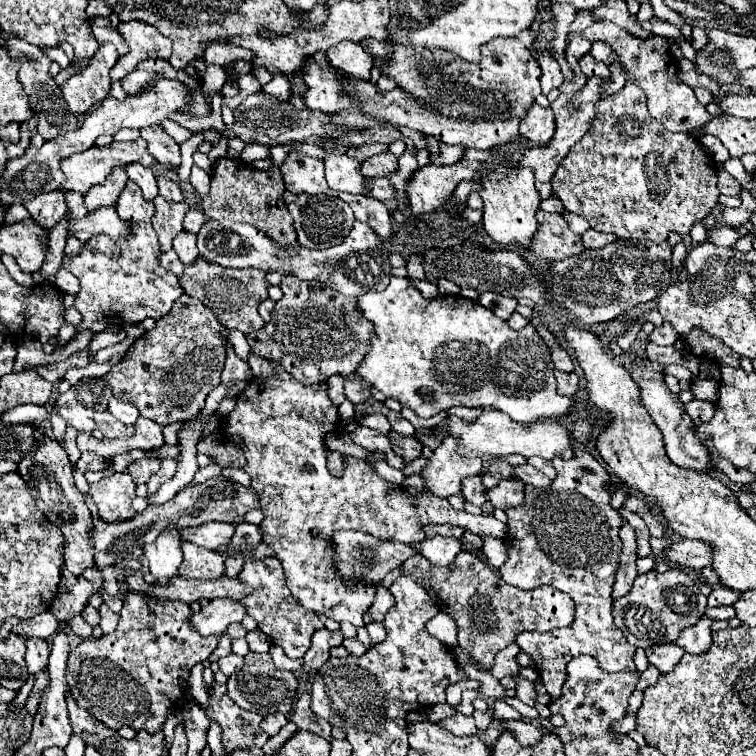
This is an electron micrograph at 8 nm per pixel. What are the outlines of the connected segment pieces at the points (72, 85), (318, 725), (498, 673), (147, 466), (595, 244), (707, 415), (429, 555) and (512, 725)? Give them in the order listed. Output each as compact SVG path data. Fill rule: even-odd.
M102 44L90 58L88 68L74 74L60 86L72 114L88 114L110 94L110 70L118 58L120 54L114 44Z
M302 694L302 698L296 702L296 710L294 714L290 716L290 720L300 728L300 730L308 730L308 732L314 732L326 740L332 740L332 726L318 718L312 710L310 710L310 696L308 694Z
M514 642L510 646L506 646L498 656L496 656L496 664L490 670L498 680L504 676L516 676L518 674L518 662L516 662L516 654L520 652L520 646Z
M142 458L142 460L136 460L132 462L126 472L134 478L136 484L146 484L150 480L152 474L156 474L160 468L160 460L150 460L150 458Z
M588 230L586 234L582 234L586 248L602 248L602 246L614 242L616 238L618 236L614 236L614 234L602 234L602 232L594 232L594 230Z
M692 400L684 405L688 416L696 422L708 422L715 414L716 405L701 400Z
M434 536L428 538L420 544L412 544L418 554L422 554L430 564L434 566L446 566L454 562L454 556L460 552L462 544L456 538L444 538L444 536Z
M494 716L494 720L498 720L504 726L504 732L510 732L522 746L534 746L542 740L542 730L528 724L528 722L516 722L516 720L502 720L498 716Z

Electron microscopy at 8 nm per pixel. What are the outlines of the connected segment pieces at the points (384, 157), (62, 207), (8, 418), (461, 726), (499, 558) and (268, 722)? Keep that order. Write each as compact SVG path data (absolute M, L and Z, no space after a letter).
M392 152L376 154L376 156L368 158L368 160L364 160L362 170L364 170L370 178L390 178L390 176L398 170L396 156L392 156Z
M58 190L36 196L34 200L30 200L30 204L24 204L24 206L30 212L30 216L44 228L54 228L54 224L58 224L68 214L66 198Z
M23 404L4 412L1 420L9 424L22 424L36 421L41 422L46 416L47 412L43 406Z
M454 714L454 716L446 718L446 720L442 720L440 724L442 724L446 730L452 730L456 736L474 736L474 734L478 732L472 716Z
M484 538L484 554L492 568L500 568L506 562L506 544L498 538Z
M274 712L274 714L268 714L264 720L262 720L262 730L268 734L268 736L274 736L278 734L278 730L286 724L286 716L282 712Z

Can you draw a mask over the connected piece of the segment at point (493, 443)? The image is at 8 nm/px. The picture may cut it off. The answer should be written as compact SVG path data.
M486 410L482 412L474 422L466 422L456 416L446 416L438 422L438 432L444 432L444 436L452 436L458 442L458 454L460 456L508 456L508 454L522 454L526 458L540 456L544 460L552 460L556 456L560 458L570 458L572 456L572 446L574 440L570 436L570 430L562 426L560 422L550 422L542 420L540 424L518 424L510 420L500 410Z

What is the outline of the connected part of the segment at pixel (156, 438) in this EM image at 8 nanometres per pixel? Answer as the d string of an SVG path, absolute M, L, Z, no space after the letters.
M140 416L136 420L136 434L132 438L124 438L124 446L126 446L126 452L128 450L152 450L152 448L164 446L162 426Z

